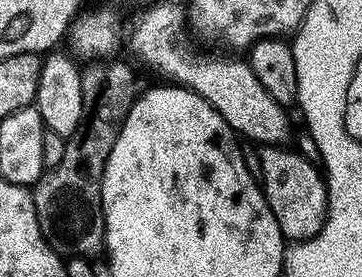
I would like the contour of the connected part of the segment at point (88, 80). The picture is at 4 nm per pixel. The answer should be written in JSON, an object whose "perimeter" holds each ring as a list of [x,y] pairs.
{"perimeter":[[[93,60],[81,70],[83,112],[78,128],[67,138],[63,160],[46,170],[32,187],[35,216],[45,242],[62,256],[92,259],[105,244],[105,209],[101,177],[119,132],[139,97],[137,74],[125,62]]]}

